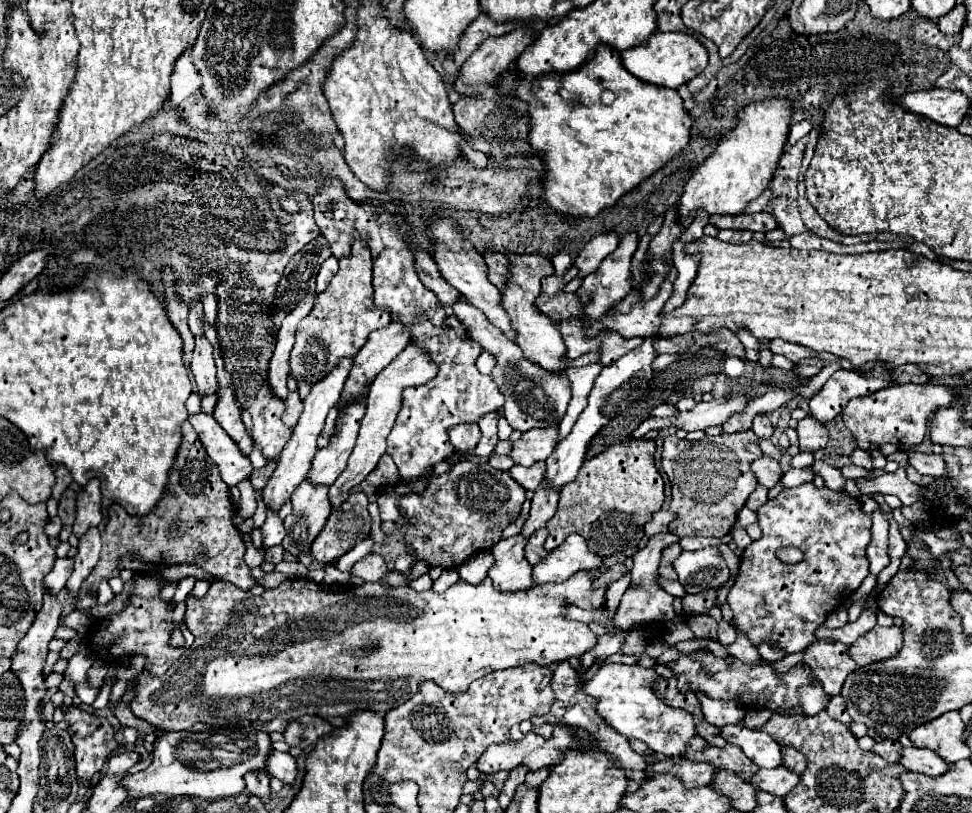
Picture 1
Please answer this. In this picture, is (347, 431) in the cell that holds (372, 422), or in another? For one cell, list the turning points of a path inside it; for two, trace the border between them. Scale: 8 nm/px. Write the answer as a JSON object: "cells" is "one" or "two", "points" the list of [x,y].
{"cells":"two","points":[[329,486],[333,485],[337,477],[345,471],[349,457],[355,448],[360,424],[366,413],[365,393]]}

